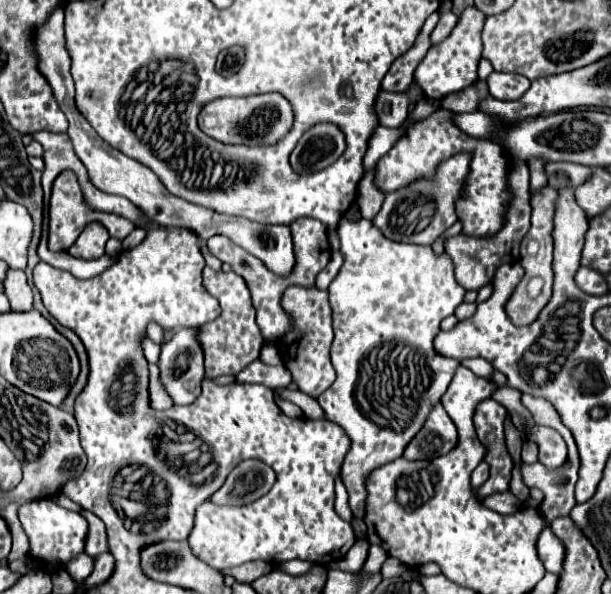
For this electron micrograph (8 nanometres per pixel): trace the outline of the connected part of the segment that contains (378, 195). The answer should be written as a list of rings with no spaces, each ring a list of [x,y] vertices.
[[[374,171],[358,183],[358,205],[364,219],[374,219],[382,207],[384,193],[374,185]]]

